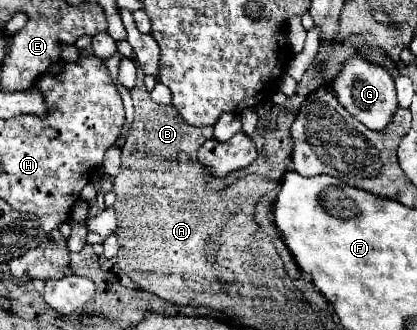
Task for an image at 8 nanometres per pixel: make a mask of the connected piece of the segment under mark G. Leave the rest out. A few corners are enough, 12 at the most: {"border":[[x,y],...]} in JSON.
{"border":[[353,53],[333,83],[339,103],[373,131],[397,111],[383,67]]}

